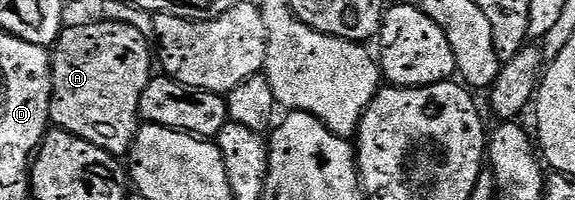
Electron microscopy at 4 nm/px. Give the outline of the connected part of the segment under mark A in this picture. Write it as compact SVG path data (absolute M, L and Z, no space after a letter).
M98 20L85 26L62 28L56 45L52 46L53 94L49 104L49 120L56 128L87 139L87 143L95 143L95 147L103 147L103 151L125 155L133 148L133 140L137 138L141 93L154 76L155 57L151 52L150 38L135 27L125 22Z

